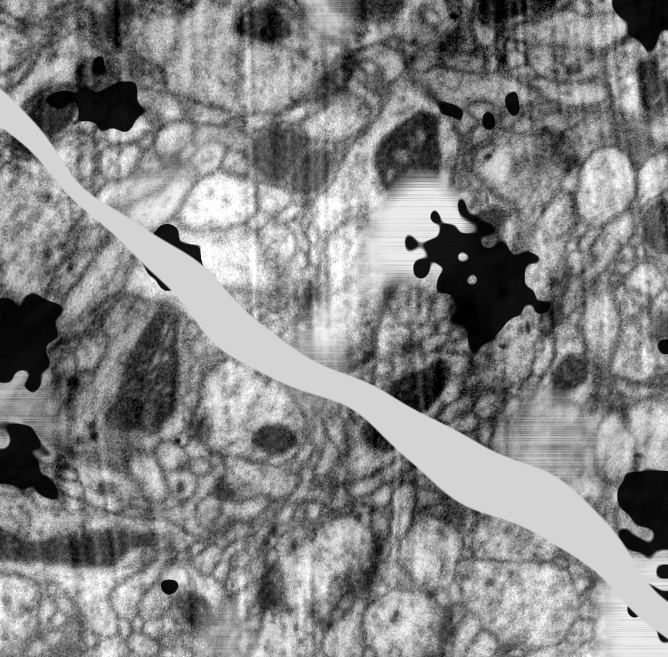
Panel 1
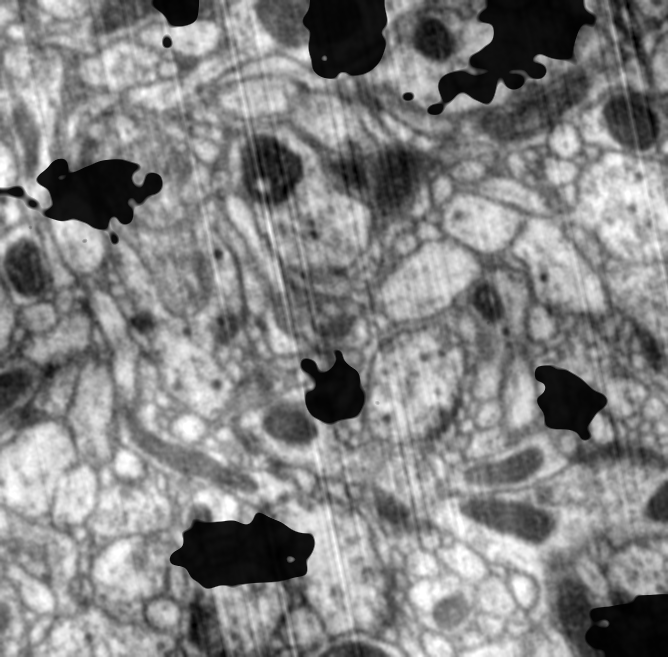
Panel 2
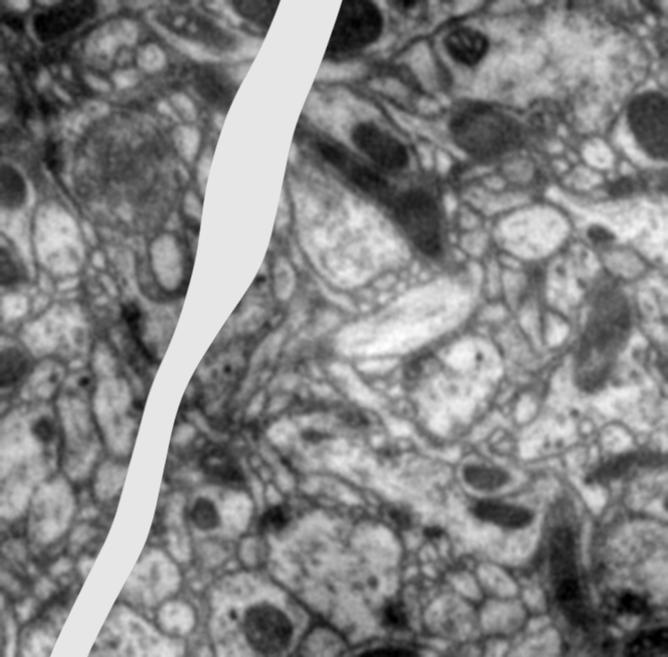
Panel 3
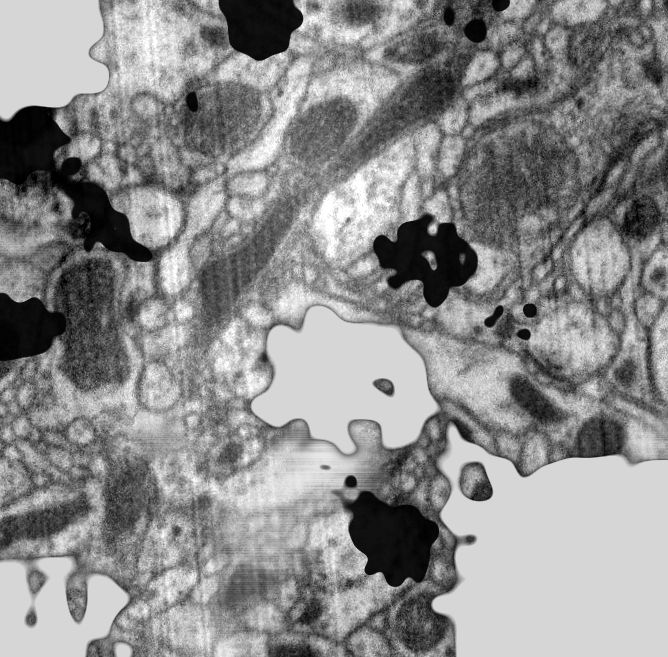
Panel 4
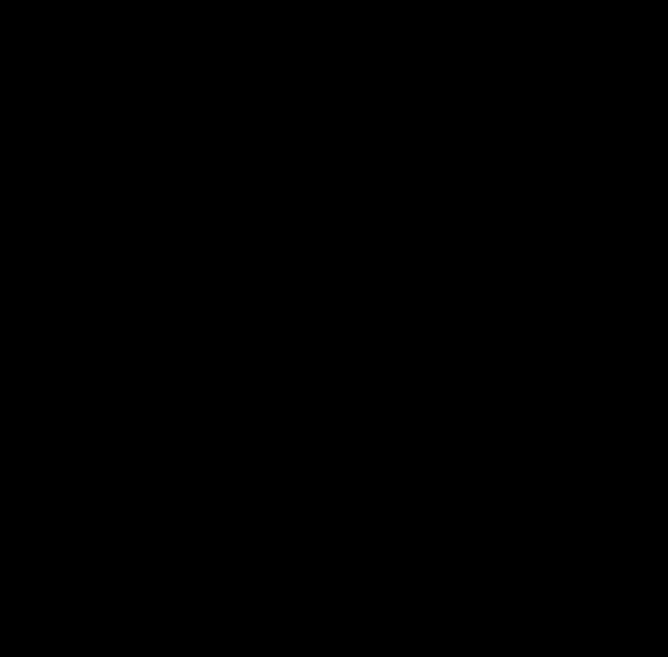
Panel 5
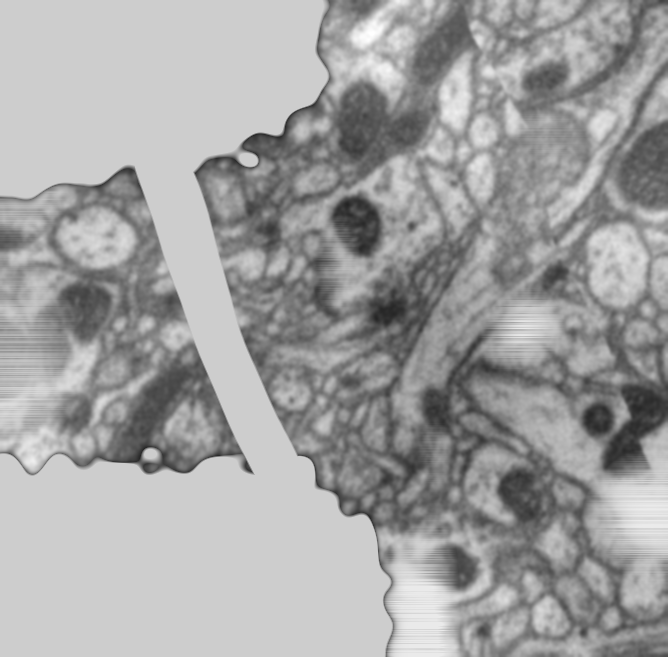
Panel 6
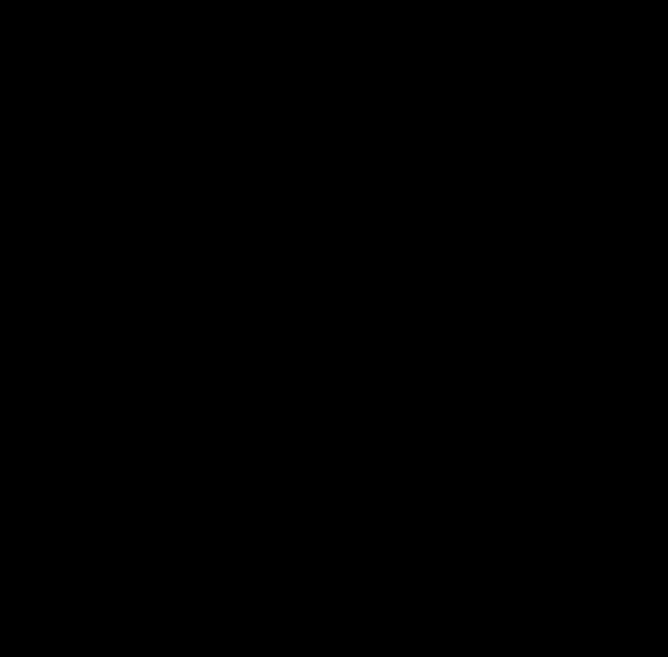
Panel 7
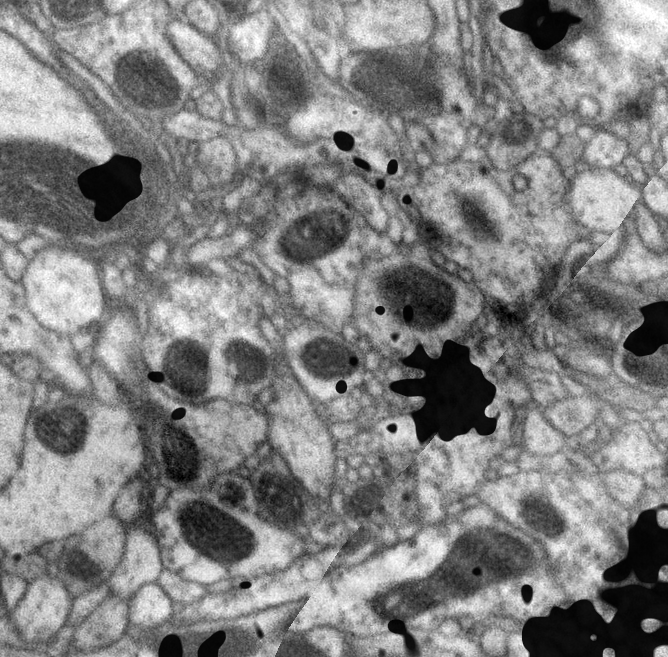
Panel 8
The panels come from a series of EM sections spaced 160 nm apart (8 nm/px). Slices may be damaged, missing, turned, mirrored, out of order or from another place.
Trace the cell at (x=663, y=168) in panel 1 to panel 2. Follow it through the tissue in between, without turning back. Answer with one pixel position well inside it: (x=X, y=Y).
(x=61, y=277)

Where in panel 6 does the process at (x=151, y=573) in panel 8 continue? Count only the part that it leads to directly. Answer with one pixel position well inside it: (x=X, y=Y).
(x=557, y=544)

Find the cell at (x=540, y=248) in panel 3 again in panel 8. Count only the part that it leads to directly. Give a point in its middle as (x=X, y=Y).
(x=600, y=199)

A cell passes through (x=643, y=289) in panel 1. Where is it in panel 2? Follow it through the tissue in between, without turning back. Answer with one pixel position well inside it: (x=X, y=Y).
(x=42, y=316)

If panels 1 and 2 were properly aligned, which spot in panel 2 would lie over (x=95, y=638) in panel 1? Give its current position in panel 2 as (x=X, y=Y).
(x=561, y=623)

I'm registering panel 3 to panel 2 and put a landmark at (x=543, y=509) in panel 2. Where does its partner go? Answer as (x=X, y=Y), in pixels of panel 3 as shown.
(x=557, y=514)

